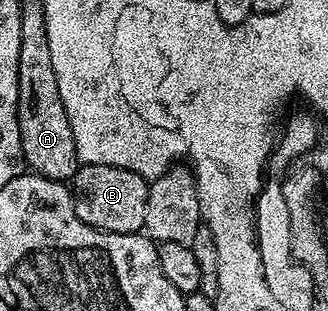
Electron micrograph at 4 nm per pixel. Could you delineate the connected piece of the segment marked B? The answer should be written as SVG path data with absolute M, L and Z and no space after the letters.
M81 163L71 180L73 208L79 221L107 233L132 235L140 232L145 225L148 192L149 183L139 173L115 165Z

